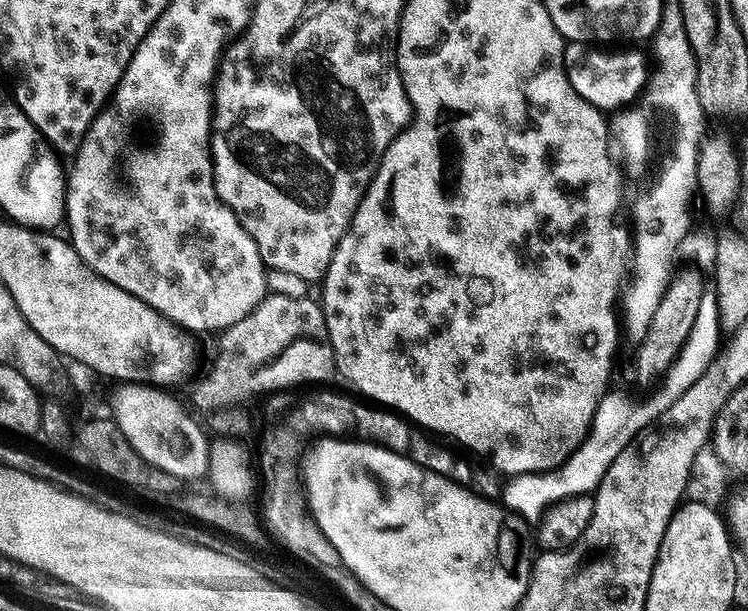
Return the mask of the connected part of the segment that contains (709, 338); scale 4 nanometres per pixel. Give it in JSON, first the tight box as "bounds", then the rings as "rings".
{"bounds":[502,294,722,522],"rings":[[[706,294],[702,298],[702,306],[698,306],[698,318],[694,318],[694,327],[690,329],[686,342],[659,381],[660,388],[654,389],[641,400],[631,400],[615,390],[605,392],[592,419],[592,428],[588,431],[587,438],[576,447],[574,454],[570,454],[566,462],[549,472],[531,472],[511,477],[507,481],[508,485],[505,483],[502,488],[504,507],[526,521],[536,522],[549,506],[557,504],[559,500],[595,493],[606,470],[610,470],[614,458],[622,454],[626,445],[649,424],[657,423],[660,415],[670,406],[674,406],[674,402],[678,402],[678,398],[682,398],[682,394],[686,394],[686,390],[690,390],[690,386],[694,386],[698,378],[702,378],[716,353],[721,351],[720,336],[722,337],[722,329],[716,298],[715,295]]]}

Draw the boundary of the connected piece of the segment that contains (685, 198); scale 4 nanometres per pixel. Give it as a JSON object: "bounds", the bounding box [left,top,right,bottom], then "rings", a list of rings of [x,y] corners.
{"bounds":[614,2,706,342],"rings":[[[670,2],[663,5],[663,12],[660,18],[660,25],[656,28],[656,35],[650,41],[652,47],[652,56],[656,59],[656,68],[654,64],[654,75],[648,80],[646,87],[640,93],[638,99],[631,106],[625,107],[623,111],[615,117],[614,128],[620,131],[620,144],[624,147],[624,164],[622,160],[622,172],[628,180],[632,183],[632,228],[630,227],[630,240],[634,247],[630,252],[630,279],[627,281],[626,287],[622,292],[622,332],[625,337],[636,340],[635,342],[643,341],[647,331],[650,330],[650,322],[654,318],[654,312],[658,310],[658,302],[662,302],[664,292],[668,288],[668,284],[674,275],[674,267],[672,263],[678,260],[678,253],[680,250],[680,243],[686,238],[688,232],[693,227],[692,223],[692,199],[695,201],[698,196],[698,189],[696,187],[696,175],[698,174],[698,158],[700,154],[701,145],[706,139],[704,133],[704,123],[706,117],[702,106],[698,102],[698,94],[696,93],[696,59],[694,58],[694,50],[690,46],[690,38],[686,38],[686,30],[682,22],[682,14],[680,13],[679,3]]]}

